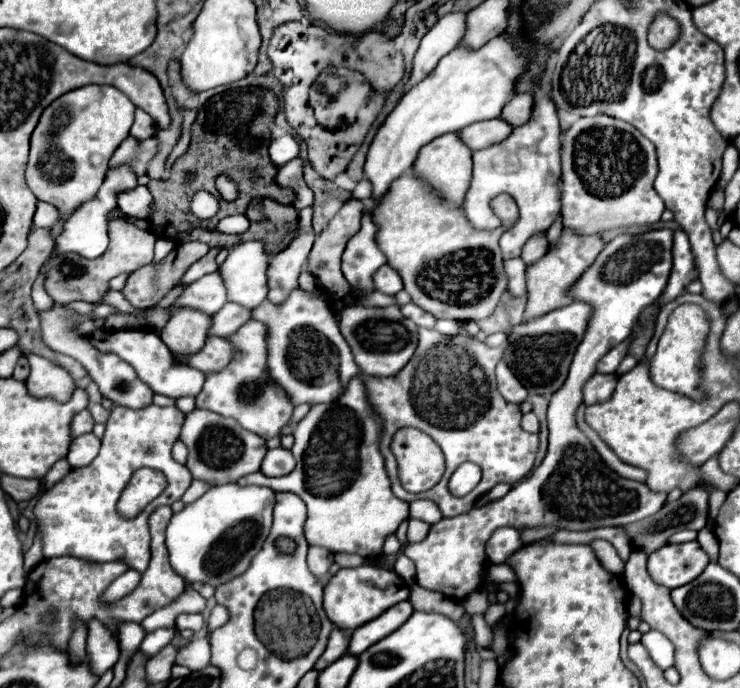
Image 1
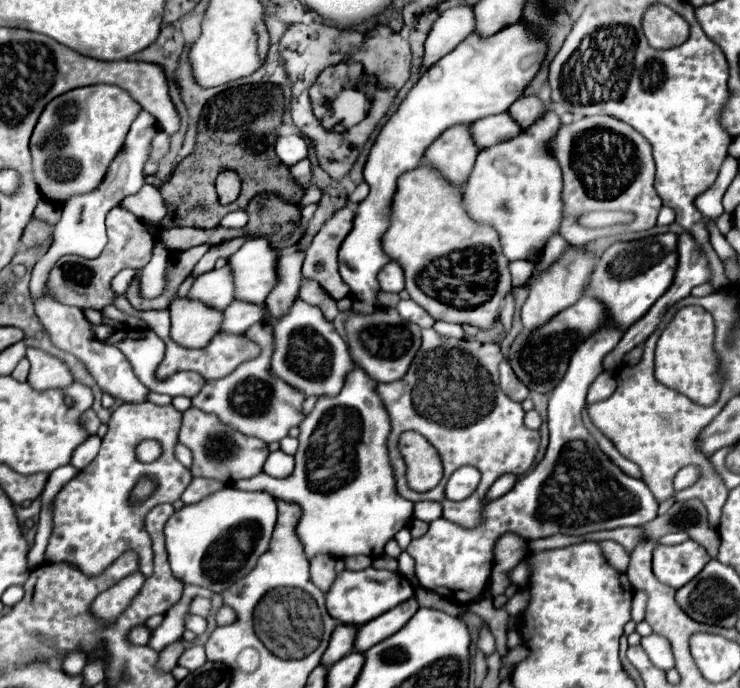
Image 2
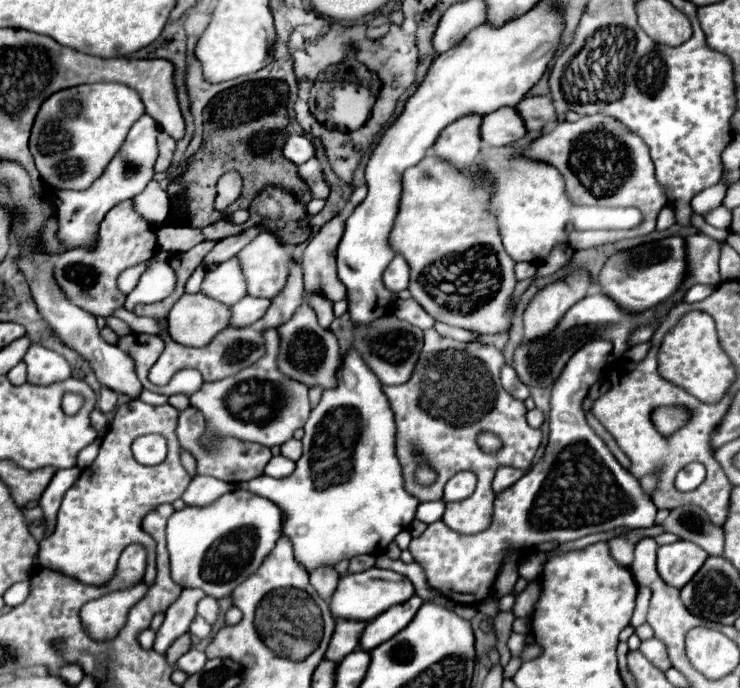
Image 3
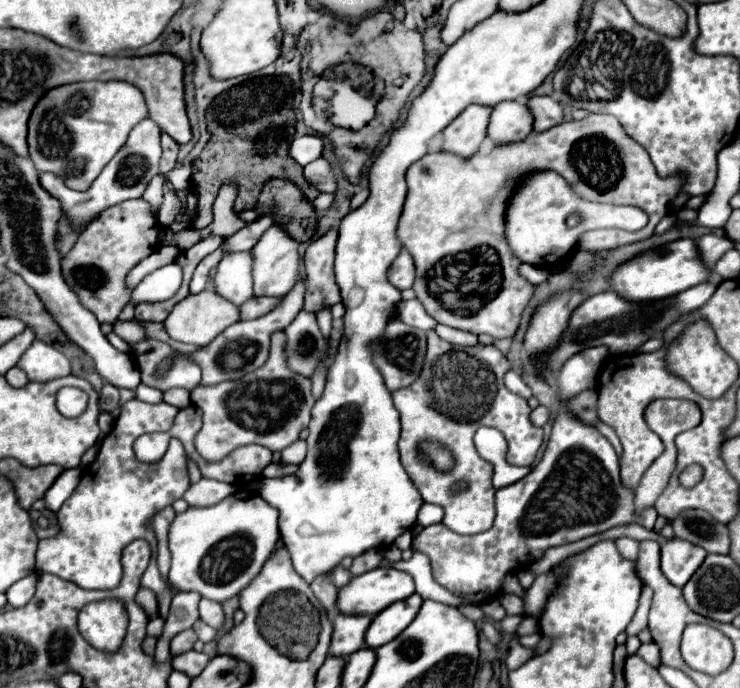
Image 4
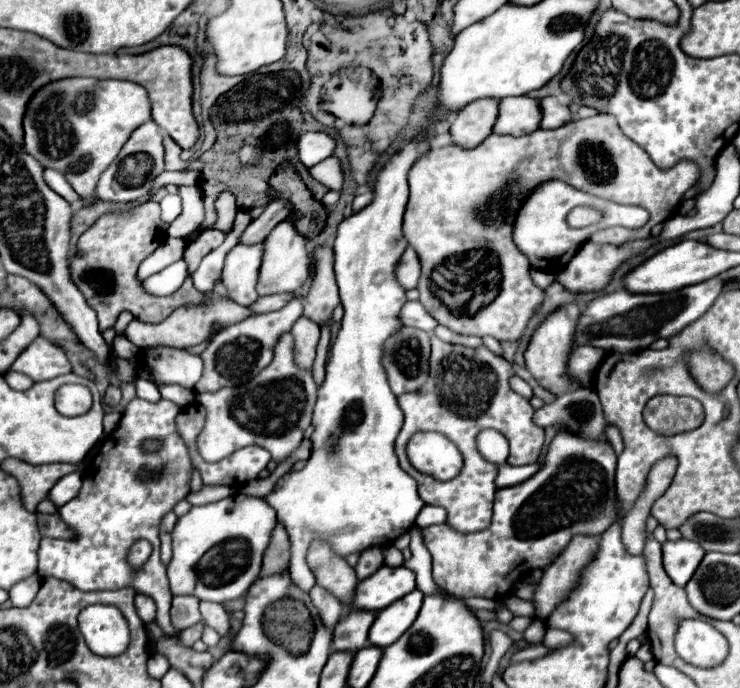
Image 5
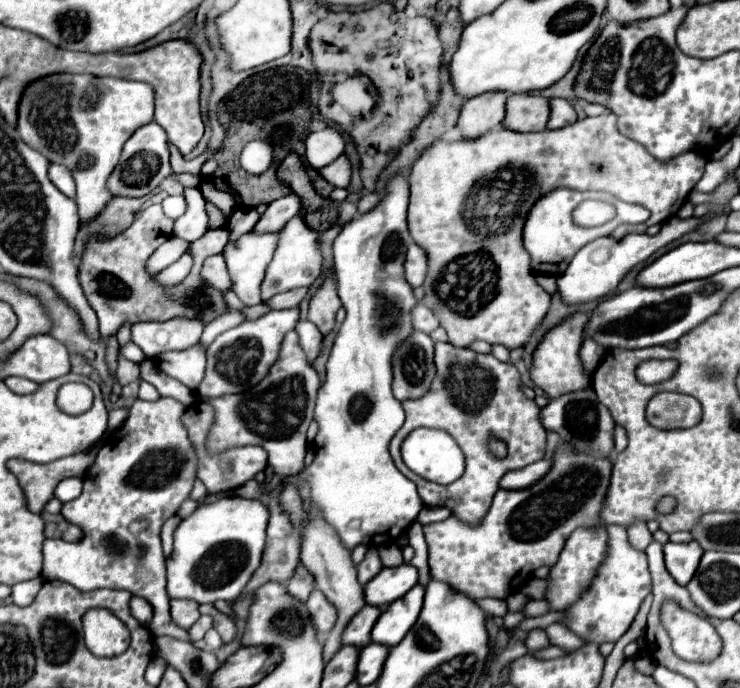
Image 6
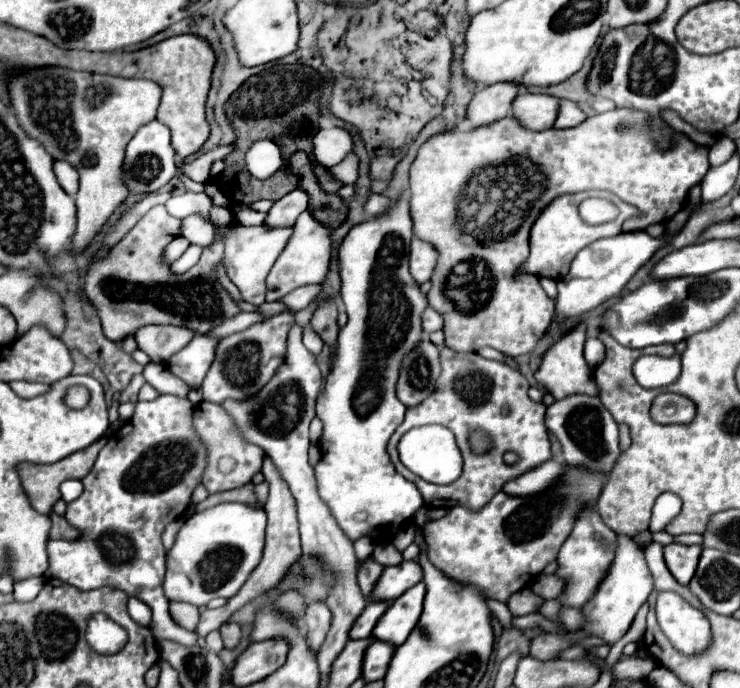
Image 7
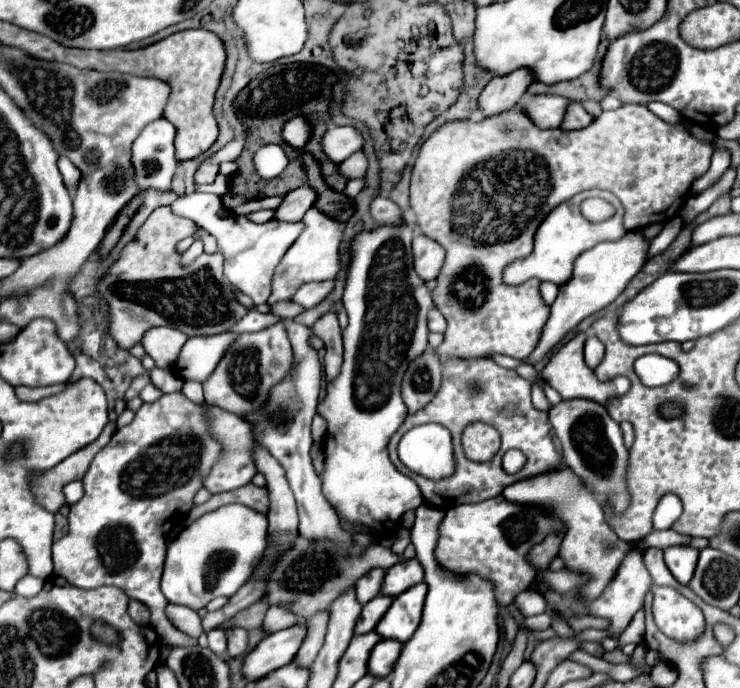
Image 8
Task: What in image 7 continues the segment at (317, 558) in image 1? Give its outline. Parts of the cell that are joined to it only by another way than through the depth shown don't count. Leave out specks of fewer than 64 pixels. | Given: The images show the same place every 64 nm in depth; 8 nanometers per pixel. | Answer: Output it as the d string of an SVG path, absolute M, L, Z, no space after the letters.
M314 602L312 606L308 606L304 616L304 634L306 634L308 648L312 648L314 652L320 650L330 628L330 620L332 614L324 602Z

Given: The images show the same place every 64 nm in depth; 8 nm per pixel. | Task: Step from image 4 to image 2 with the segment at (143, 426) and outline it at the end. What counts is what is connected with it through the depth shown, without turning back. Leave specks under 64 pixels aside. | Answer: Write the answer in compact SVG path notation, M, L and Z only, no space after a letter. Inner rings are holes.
M150 402L140 404L122 404L114 410L108 432L102 438L100 454L86 466L70 484L66 484L54 502L54 530L46 548L46 562L58 564L66 562L78 568L84 576L102 574L116 558L118 552L134 550L142 560L142 574L152 576L152 540L144 530L144 516L162 502L176 502L186 486L192 482L192 474L184 468L176 456L174 446L178 444L178 428L182 424L182 412L172 404L156 406ZM146 434L154 434L156 440L164 440L164 454L152 462L142 464L134 456L134 448L140 440L146 440ZM138 478L150 478L156 482L154 496L132 504L128 496L138 484Z

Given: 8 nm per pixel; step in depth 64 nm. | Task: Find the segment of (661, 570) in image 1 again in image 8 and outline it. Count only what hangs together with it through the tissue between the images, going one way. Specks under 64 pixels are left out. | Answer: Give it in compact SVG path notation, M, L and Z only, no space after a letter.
M672 546L664 550L664 560L672 576L680 584L688 584L698 562L698 550L692 546Z

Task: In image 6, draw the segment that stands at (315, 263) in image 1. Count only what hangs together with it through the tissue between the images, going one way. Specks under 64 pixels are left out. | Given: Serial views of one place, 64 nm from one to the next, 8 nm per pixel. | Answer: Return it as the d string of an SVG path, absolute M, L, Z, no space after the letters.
M326 276L326 282L322 284L322 288L316 292L316 296L312 296L310 310L308 310L308 320L312 320L318 326L322 336L328 336L334 330L334 324L336 324L334 318L340 306L342 302L336 294L334 276Z

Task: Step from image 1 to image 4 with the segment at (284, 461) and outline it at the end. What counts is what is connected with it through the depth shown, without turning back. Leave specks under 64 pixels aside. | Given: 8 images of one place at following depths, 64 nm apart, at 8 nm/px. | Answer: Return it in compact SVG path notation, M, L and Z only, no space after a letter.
M278 462L278 464L269 464L268 468L262 472L262 476L264 478L274 478L274 476L282 476L282 474L293 474L298 469L297 465L293 464L282 464L282 462Z

